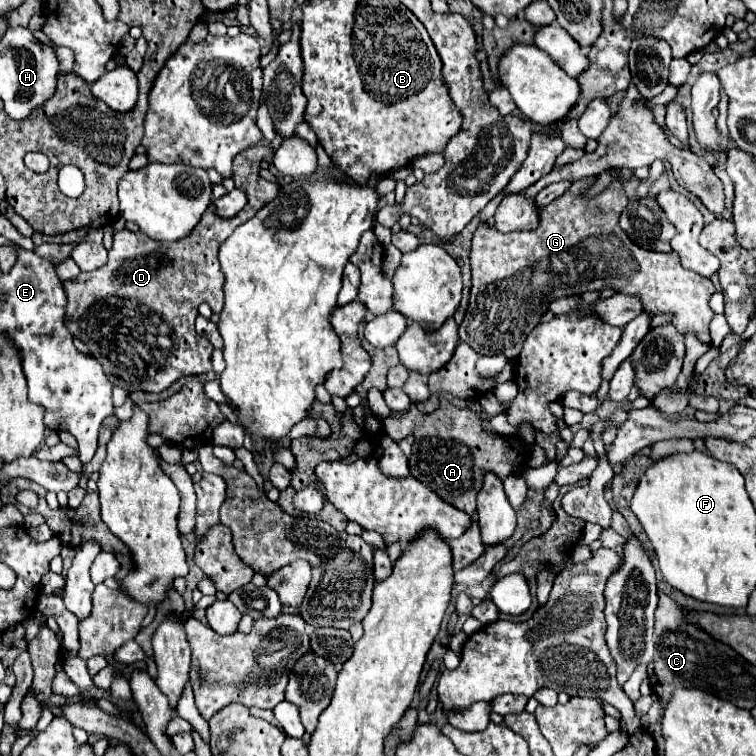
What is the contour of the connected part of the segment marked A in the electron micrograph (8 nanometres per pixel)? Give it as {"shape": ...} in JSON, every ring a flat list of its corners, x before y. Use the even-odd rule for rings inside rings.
{"shape":[[442,399,440,407,430,415,422,415,414,405,410,405,404,415,388,415,382,419,382,427,388,435,392,435,392,431,402,431,400,435,414,433,412,453,408,457,410,475,428,485,428,489,432,489,442,501,468,515,476,513,476,493,482,487,486,471,494,471,504,479,510,473,522,473,530,461,528,447,522,441,516,437,506,439,500,435,486,435,474,411,454,407,446,399]]}

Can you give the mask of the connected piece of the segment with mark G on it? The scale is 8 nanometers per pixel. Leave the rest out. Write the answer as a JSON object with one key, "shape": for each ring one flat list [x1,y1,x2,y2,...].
{"shape":[[596,177,580,179,564,195,546,205,540,211,540,225,534,231,500,233,494,225,488,225,488,221,482,221,478,225,470,249,470,265,474,273,472,293,466,317,460,325,460,341,468,343,478,355,506,355,508,359,516,359,522,349,522,343,526,341,530,331,540,323,540,317,548,311,550,301,560,297,582,295,586,291,602,291,608,287,618,287,626,295,640,297,644,309,650,315,672,311,672,323,680,333,694,331,700,341,710,341,708,323,714,317,714,311,708,305,708,299,714,293,712,281,708,277,700,277,684,269,674,251,656,253,634,245,618,225,620,213,628,205,628,197,622,189,622,183,612,181,600,195,588,197,588,189,594,181]]}

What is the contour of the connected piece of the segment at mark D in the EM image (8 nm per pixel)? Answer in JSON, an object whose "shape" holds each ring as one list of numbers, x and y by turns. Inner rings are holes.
{"shape":[[260,143,236,155,232,179,244,189,248,203,232,219,220,219,213,204,204,212,196,229,184,241,152,241,144,233,128,229,114,233,114,247,108,263,92,273,80,273,72,281,64,281,68,295,66,327,88,345,112,385,132,391,160,393,186,375,200,375,212,369,212,343,194,331,200,303,210,303,219,314,224,305,224,273,218,261,218,249,230,233,246,223,254,213,272,202,280,186,258,175,264,155,274,151],[252,189,252,193,250,193]]}

